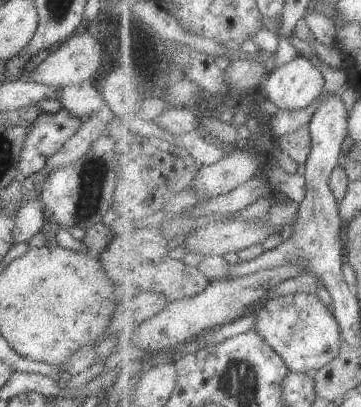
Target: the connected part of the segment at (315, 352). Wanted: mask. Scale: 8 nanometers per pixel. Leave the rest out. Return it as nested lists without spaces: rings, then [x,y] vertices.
[[[317,292],[268,298],[265,307],[256,315],[256,329],[281,353],[292,371],[314,374],[335,361],[344,347],[341,322]]]

